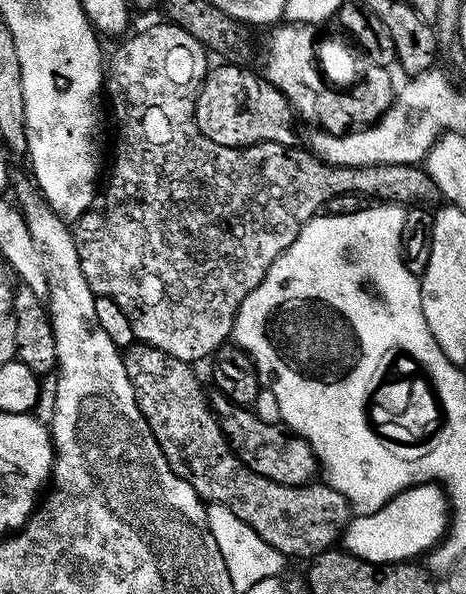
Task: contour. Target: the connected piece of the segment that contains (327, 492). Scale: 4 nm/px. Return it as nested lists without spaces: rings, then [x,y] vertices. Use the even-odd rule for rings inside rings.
[[[134,342],[124,349],[125,369],[131,378],[131,386],[135,390],[135,398],[139,410],[144,414],[145,420],[151,426],[151,434],[159,442],[171,470],[179,474],[188,482],[202,501],[209,504],[225,504],[235,518],[239,518],[263,542],[267,542],[275,550],[279,550],[287,558],[305,556],[312,558],[320,552],[330,551],[333,544],[342,539],[345,527],[351,519],[351,506],[339,490],[335,490],[328,482],[310,482],[299,486],[287,486],[279,482],[271,482],[271,478],[263,478],[263,474],[255,474],[248,466],[229,451],[229,442],[225,439],[221,429],[221,421],[217,419],[212,407],[210,397],[205,397],[197,376],[192,372],[190,365],[179,358],[171,358],[171,354],[163,354],[163,350],[152,348],[150,344]]]

